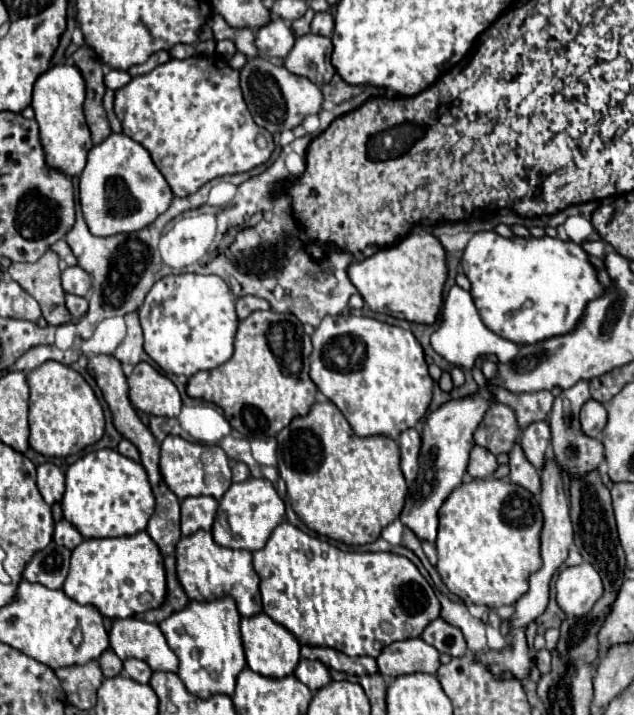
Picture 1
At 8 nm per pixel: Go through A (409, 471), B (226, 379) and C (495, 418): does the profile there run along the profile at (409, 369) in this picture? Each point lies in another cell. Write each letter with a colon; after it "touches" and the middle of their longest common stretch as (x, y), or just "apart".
A: touches (405, 430)
B: touches (311, 378)
C: apart

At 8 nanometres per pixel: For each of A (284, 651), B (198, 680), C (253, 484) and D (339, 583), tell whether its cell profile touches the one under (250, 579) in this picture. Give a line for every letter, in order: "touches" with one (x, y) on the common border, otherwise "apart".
A: touches (252, 615)
B: touches (221, 598)
C: touches (227, 547)
D: touches (260, 581)

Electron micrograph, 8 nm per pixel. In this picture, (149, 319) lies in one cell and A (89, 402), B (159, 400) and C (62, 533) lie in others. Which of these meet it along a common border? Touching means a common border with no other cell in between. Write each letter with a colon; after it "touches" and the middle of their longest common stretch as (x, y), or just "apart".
A: apart
B: touches (161, 370)
C: apart

